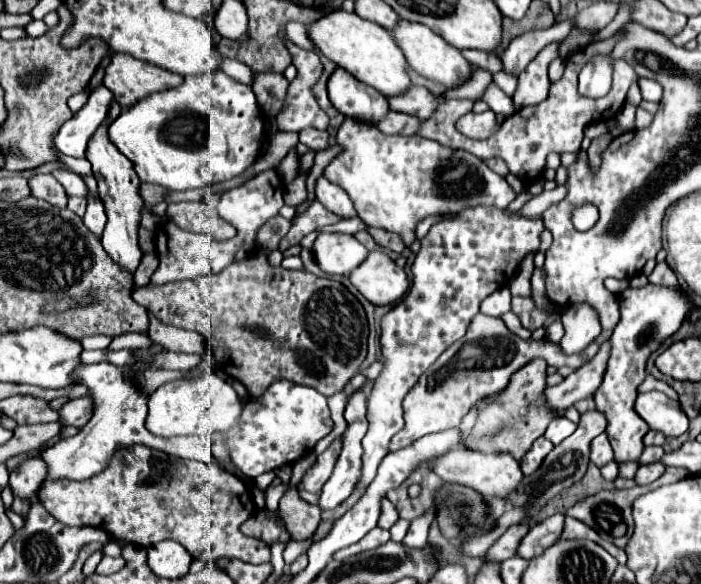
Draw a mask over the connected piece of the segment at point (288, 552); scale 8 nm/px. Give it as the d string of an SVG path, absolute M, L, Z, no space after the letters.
M309 537L309 539L305 541L295 541L290 539L286 543L285 551L283 551L283 559L285 559L285 565L289 565L289 563L293 563L299 555L303 555L303 553L307 553L307 549L309 549L309 545L313 543L313 537Z

